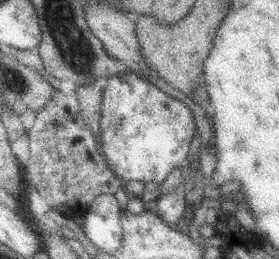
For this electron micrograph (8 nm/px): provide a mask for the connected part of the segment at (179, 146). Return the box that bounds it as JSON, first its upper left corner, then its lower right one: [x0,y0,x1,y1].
[101,73,197,184]

